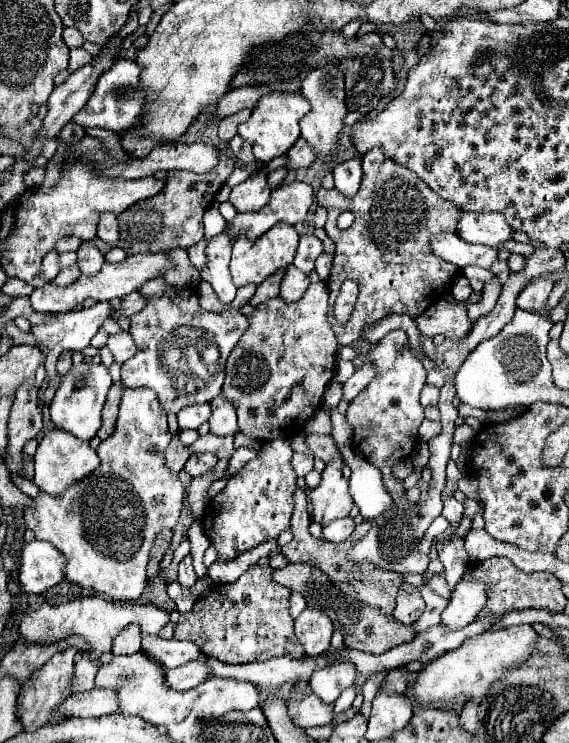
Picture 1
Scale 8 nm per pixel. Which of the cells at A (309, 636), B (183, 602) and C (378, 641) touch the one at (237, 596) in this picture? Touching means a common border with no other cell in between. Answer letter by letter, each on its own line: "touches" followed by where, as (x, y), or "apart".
A: touches (298, 638)
B: touches (191, 608)
C: touches (278, 582)

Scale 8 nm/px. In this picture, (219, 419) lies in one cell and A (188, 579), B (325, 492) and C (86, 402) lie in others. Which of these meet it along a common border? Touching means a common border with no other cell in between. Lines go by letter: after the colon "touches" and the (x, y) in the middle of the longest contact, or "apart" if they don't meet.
A: apart
B: apart
C: apart

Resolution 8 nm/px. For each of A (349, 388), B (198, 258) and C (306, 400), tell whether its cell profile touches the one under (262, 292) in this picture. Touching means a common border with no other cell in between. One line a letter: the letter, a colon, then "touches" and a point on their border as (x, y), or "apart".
A: apart
B: apart
C: touches (267, 300)

